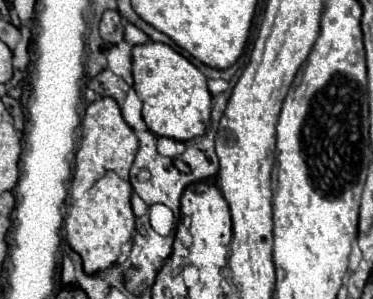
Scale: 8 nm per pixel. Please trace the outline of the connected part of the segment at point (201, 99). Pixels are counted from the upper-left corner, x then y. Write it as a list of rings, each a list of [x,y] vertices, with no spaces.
[[[161,42],[133,46],[135,92],[143,102],[143,120],[155,136],[173,140],[193,140],[205,132],[211,122],[211,92],[203,72],[183,54]]]

